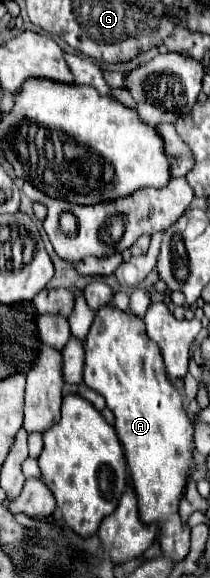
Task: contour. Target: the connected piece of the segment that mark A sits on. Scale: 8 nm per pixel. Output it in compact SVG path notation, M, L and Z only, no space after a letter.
M104 305L96 311L96 319L90 327L90 333L86 337L86 359L84 359L84 383L88 389L98 391L104 399L108 409L112 409L116 421L114 429L116 435L124 447L128 465L130 465L130 477L132 485L138 495L138 511L140 519L144 523L158 523L160 525L160 545L164 549L164 555L172 557L174 561L180 561L188 555L190 549L190 529L188 523L180 519L178 515L178 503L186 487L186 479L190 477L194 469L192 461L192 425L190 419L182 407L180 393L172 387L166 375L164 359L158 347L148 339L146 325L140 317L130 315L126 311L120 311L116 305Z

